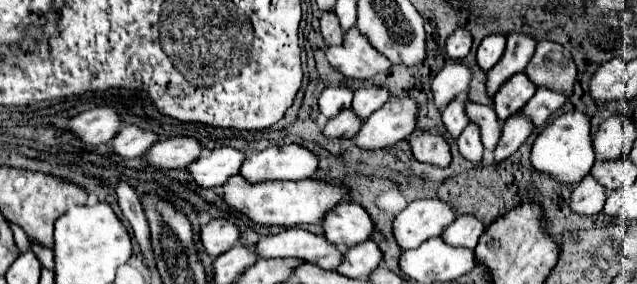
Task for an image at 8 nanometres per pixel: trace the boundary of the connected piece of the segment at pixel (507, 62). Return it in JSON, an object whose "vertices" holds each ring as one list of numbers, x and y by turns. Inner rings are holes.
{"vertices":[[508,34,506,36,504,56,500,58,498,66,494,66,492,70,486,72,486,94,490,98,494,98,498,88,508,78,512,78,514,74,518,74,526,68,526,64,534,56,534,48,536,48,536,42,530,36,522,36,522,34]]}

